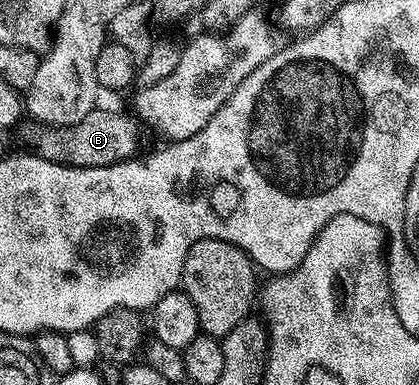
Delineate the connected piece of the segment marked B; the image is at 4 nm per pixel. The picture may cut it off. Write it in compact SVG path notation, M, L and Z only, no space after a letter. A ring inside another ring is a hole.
M96 108L89 112L89 116L85 116L85 120L77 120L77 124L72 126L44 126L41 122L27 120L18 127L18 130L20 129L19 134L27 145L24 147L30 153L36 154L38 158L44 158L62 166L81 168L112 166L118 162L125 162L128 158L134 158L140 153L141 126L130 113L127 114L122 114L119 110Z

